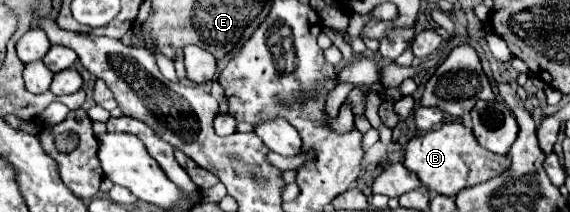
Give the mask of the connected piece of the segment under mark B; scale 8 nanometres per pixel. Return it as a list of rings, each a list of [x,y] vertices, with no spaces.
[[[446,122],[440,128],[414,136],[404,144],[404,166],[416,172],[430,192],[438,192],[442,196],[456,196],[462,188],[488,182],[508,170],[508,164],[508,156],[498,156],[482,148],[472,130],[460,122]]]

